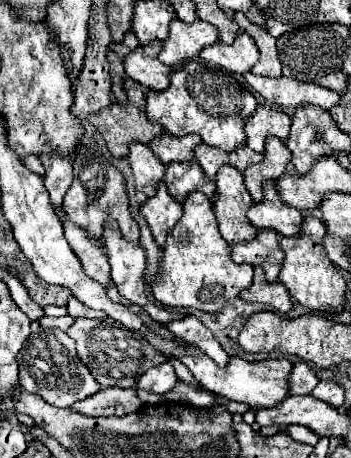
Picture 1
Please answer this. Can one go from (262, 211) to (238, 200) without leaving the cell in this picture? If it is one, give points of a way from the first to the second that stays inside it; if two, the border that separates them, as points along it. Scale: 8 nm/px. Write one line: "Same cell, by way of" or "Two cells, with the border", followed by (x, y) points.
Two cells, with the border (254, 203), (250, 205), (246, 215), (249, 222), (260, 230)

